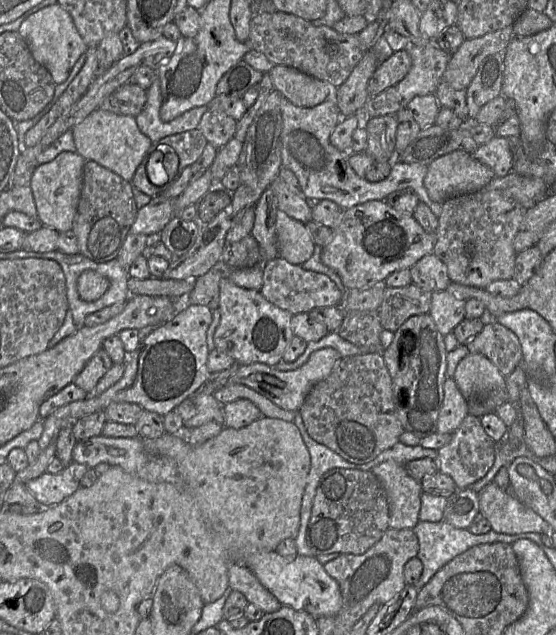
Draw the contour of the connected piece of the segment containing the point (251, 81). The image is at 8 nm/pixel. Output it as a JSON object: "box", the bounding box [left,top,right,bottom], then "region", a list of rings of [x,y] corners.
{"box":[216,59,263,98],"region":[[[244,59],[232,66],[216,85],[216,95],[243,98],[246,91],[260,83],[263,73],[248,65]]]}

